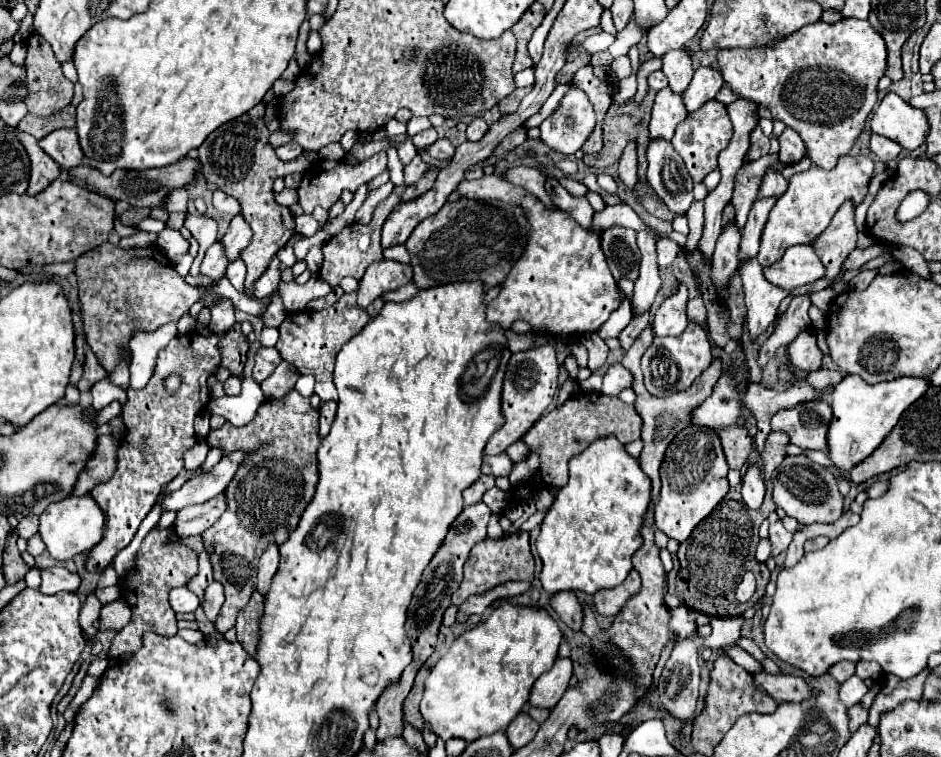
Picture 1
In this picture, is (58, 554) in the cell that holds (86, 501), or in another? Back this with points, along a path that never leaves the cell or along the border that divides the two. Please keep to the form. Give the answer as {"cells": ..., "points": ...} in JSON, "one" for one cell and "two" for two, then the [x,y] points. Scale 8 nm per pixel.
{"cells":"one","points":[[68,528]]}

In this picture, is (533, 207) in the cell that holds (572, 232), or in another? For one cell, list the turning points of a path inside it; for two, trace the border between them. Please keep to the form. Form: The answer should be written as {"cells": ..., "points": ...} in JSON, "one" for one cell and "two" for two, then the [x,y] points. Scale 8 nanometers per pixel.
{"cells":"one","points":[[550,226]]}

